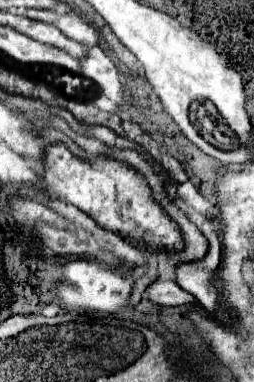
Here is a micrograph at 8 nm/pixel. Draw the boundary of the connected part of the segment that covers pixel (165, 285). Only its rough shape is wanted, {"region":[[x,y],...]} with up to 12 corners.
{"region":[[154,282],[148,298],[160,306],[198,306],[176,282]]}

